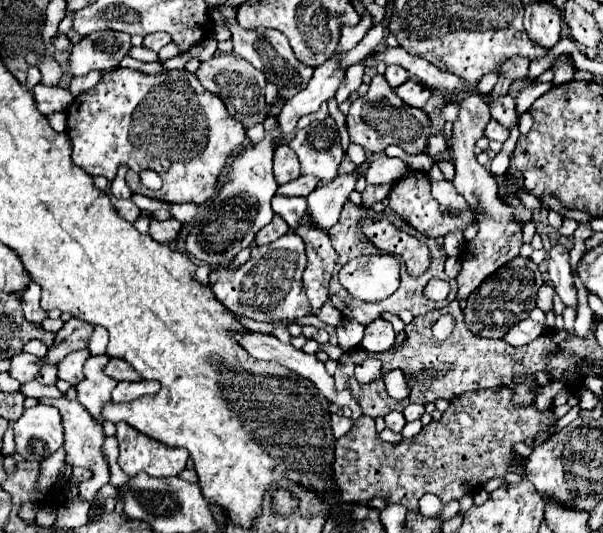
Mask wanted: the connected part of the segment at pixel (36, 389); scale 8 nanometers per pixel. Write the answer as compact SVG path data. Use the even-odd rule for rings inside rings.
M37 380L33 382L27 382L27 384L21 384L21 394L25 396L31 396L31 398L43 398L43 396L53 396L53 398L59 398L61 392L55 388L55 386L43 386L39 384Z

